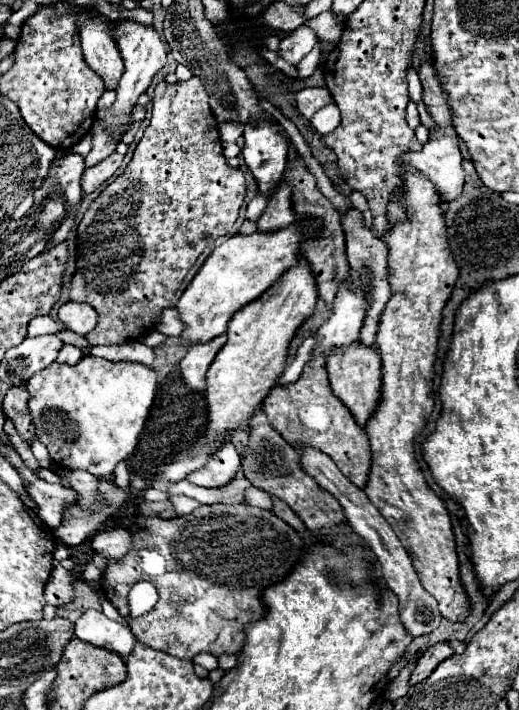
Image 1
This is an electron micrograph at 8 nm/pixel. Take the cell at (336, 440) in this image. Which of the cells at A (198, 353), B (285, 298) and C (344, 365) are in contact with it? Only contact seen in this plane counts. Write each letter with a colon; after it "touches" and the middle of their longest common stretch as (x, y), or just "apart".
A: apart
B: touches (266, 395)
C: touches (340, 400)

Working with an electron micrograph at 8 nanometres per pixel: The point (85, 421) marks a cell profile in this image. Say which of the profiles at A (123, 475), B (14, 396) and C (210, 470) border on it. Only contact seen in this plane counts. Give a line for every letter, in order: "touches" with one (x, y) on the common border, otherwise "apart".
A: touches (117, 464)
B: touches (29, 410)
C: apart

